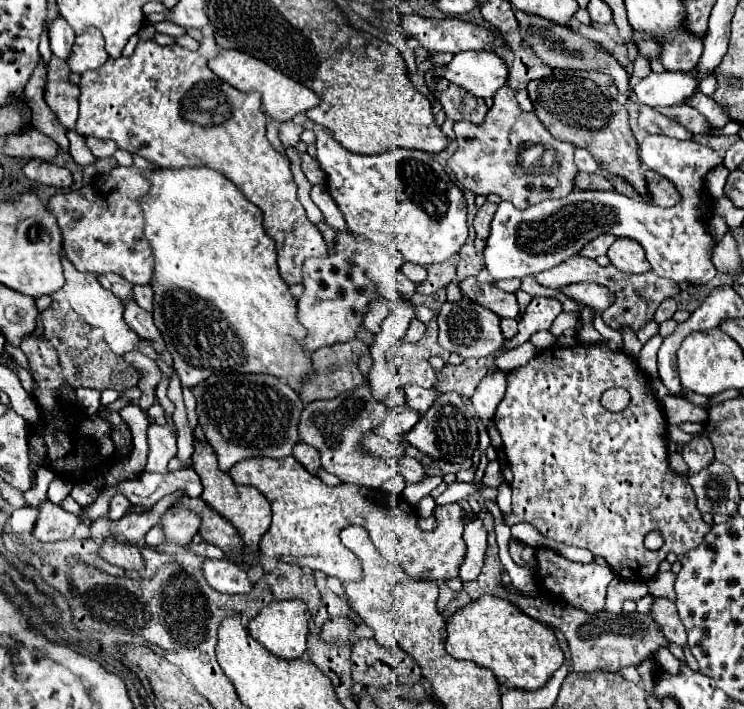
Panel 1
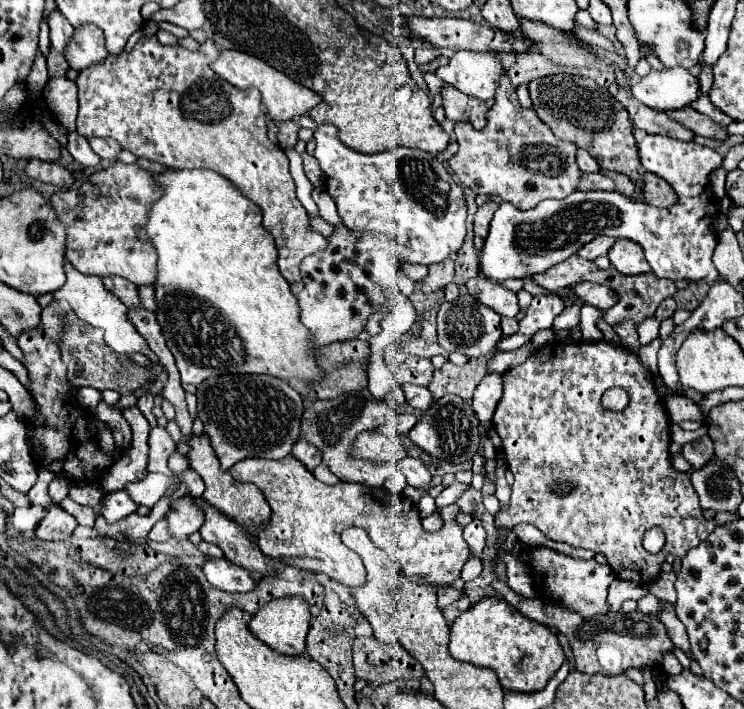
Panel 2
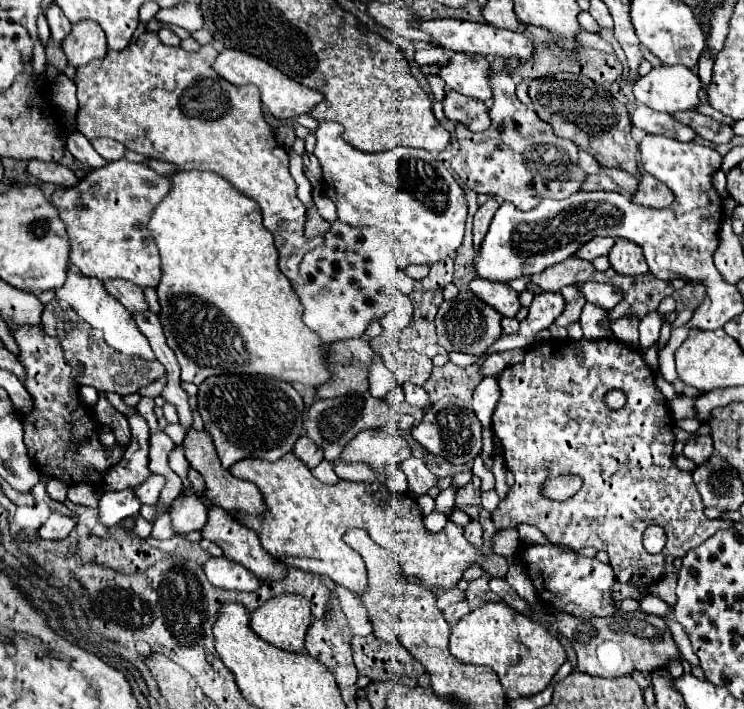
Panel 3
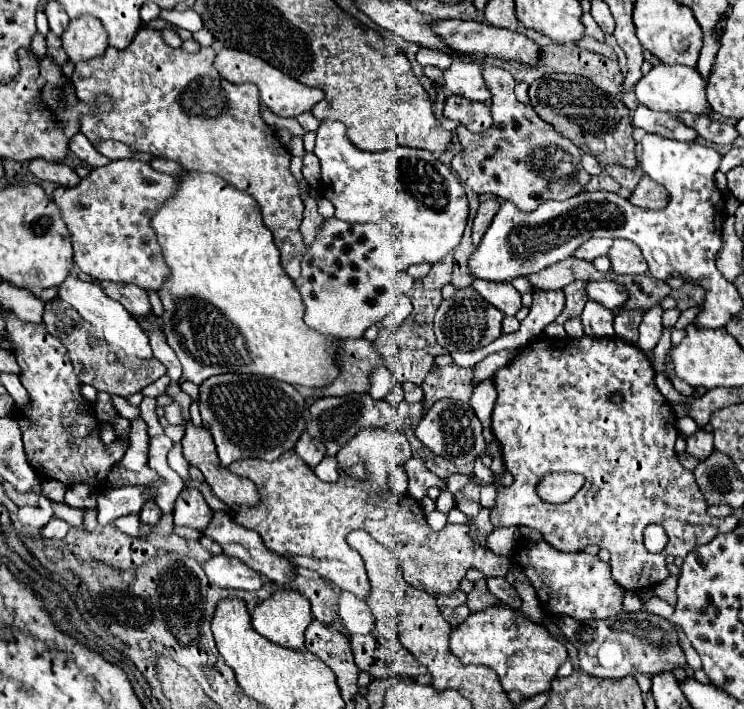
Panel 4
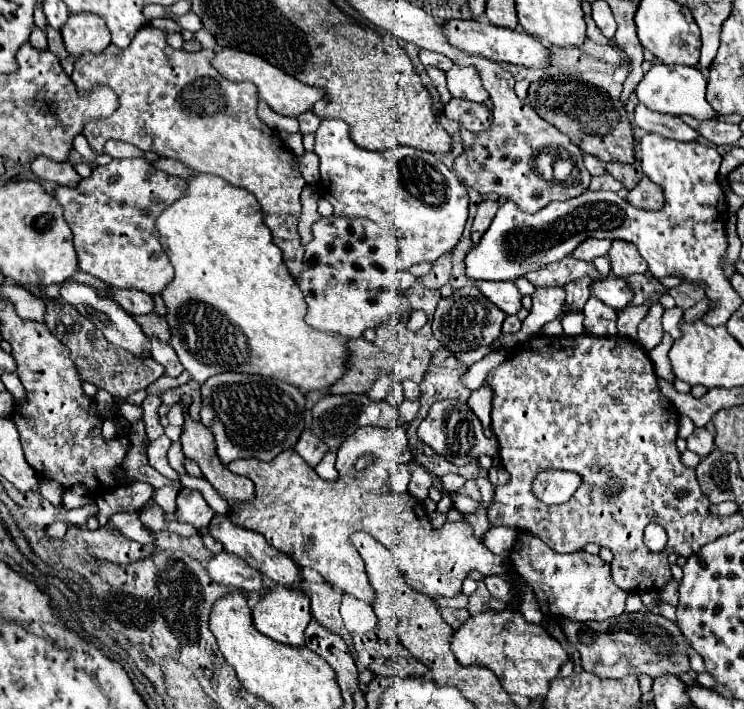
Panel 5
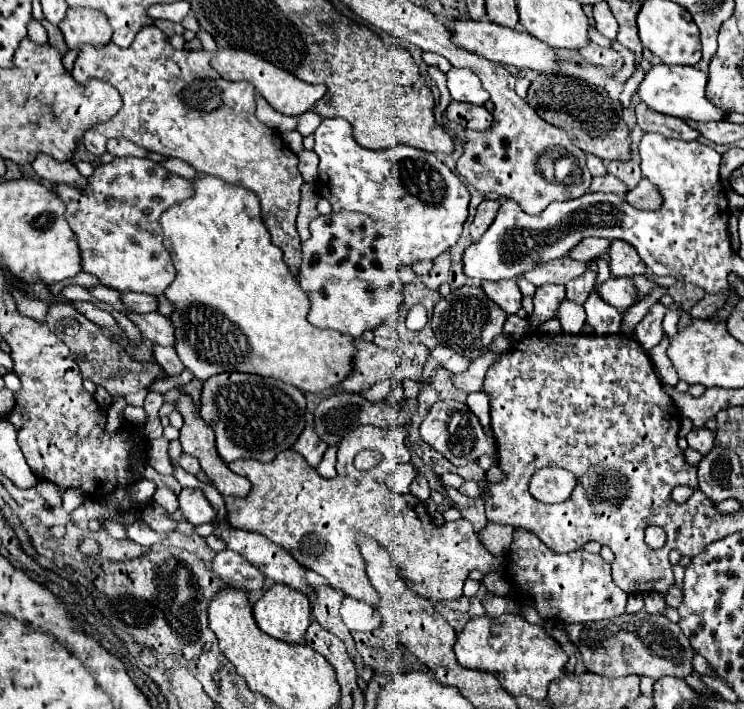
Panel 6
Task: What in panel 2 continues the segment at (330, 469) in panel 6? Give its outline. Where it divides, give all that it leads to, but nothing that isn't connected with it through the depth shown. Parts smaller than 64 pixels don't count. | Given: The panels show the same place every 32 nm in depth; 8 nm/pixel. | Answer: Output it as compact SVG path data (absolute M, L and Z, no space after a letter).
M321 463L319 466L317 466L312 473L318 480L327 485L335 485L339 482L339 478L332 474L324 463Z

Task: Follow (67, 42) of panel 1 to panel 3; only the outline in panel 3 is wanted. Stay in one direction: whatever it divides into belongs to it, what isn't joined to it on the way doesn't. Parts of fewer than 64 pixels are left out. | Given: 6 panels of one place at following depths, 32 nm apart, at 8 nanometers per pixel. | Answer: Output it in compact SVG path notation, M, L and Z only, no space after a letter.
M52 4L52 6L48 8L46 18L48 18L50 34L52 34L54 42L56 42L58 46L62 46L64 40L66 40L66 36L68 36L68 32L70 32L70 28L72 28L72 24L70 24L68 18L64 16L64 12L58 8L58 4Z

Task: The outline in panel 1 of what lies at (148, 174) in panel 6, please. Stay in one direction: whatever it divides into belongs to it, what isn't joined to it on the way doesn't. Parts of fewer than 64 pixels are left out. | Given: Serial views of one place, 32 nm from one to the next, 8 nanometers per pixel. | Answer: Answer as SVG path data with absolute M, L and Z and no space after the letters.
M118 166L110 174L98 176L92 184L82 186L80 190L68 192L68 194L56 194L48 202L48 210L54 214L56 222L60 224L62 236L64 236L64 254L66 258L76 266L80 272L92 272L92 274L106 274L114 272L126 278L130 284L148 284L152 278L152 252L148 242L144 240L144 220L142 210L138 206L138 198L148 192L148 182L142 178L138 168L134 166Z

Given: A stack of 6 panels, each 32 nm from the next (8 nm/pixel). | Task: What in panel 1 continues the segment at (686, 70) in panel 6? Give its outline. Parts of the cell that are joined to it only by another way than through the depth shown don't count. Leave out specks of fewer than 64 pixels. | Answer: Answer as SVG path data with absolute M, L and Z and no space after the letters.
M662 72L650 74L636 82L634 94L640 104L646 106L674 106L682 104L696 90L696 82L684 72Z

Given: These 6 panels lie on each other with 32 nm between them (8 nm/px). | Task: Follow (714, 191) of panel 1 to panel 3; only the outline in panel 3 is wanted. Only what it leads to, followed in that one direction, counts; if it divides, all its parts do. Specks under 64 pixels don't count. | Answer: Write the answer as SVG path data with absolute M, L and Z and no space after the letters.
M721 169L717 170L713 174L712 184L721 198L728 196L728 192L726 191L726 183L726 174Z

